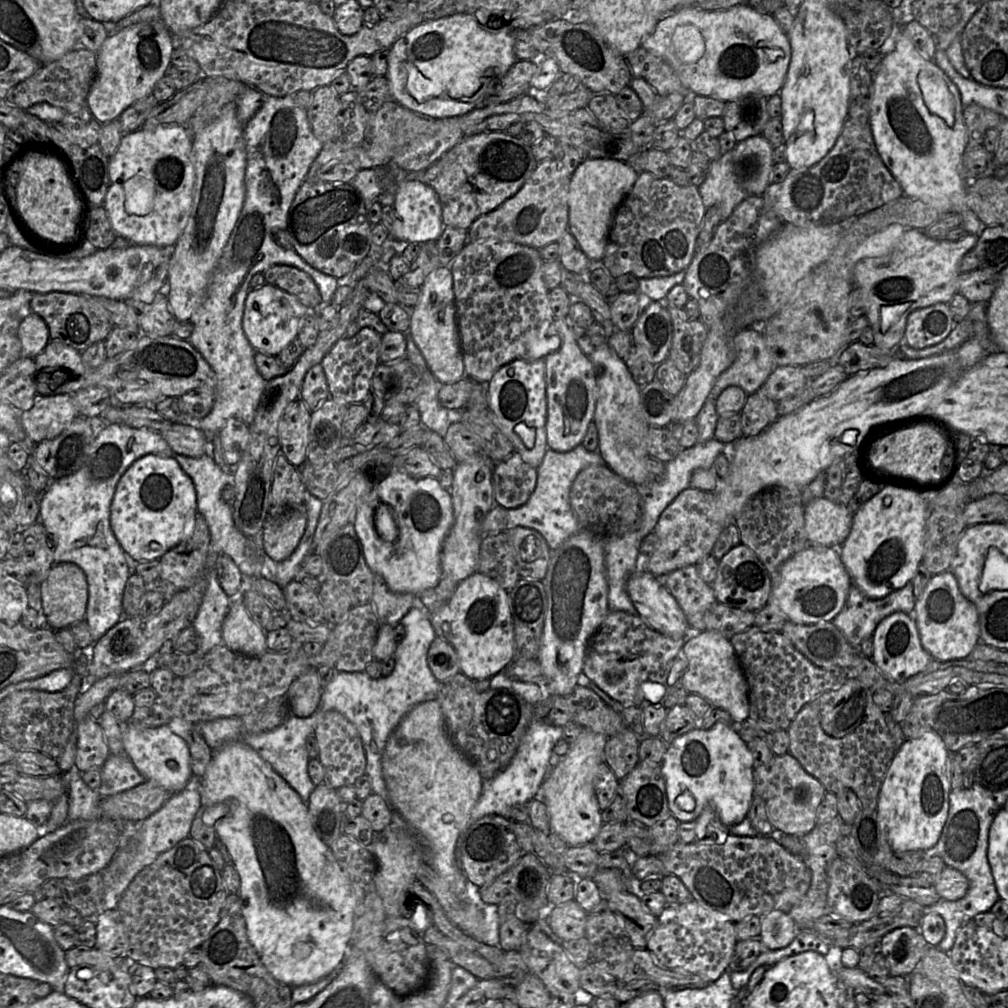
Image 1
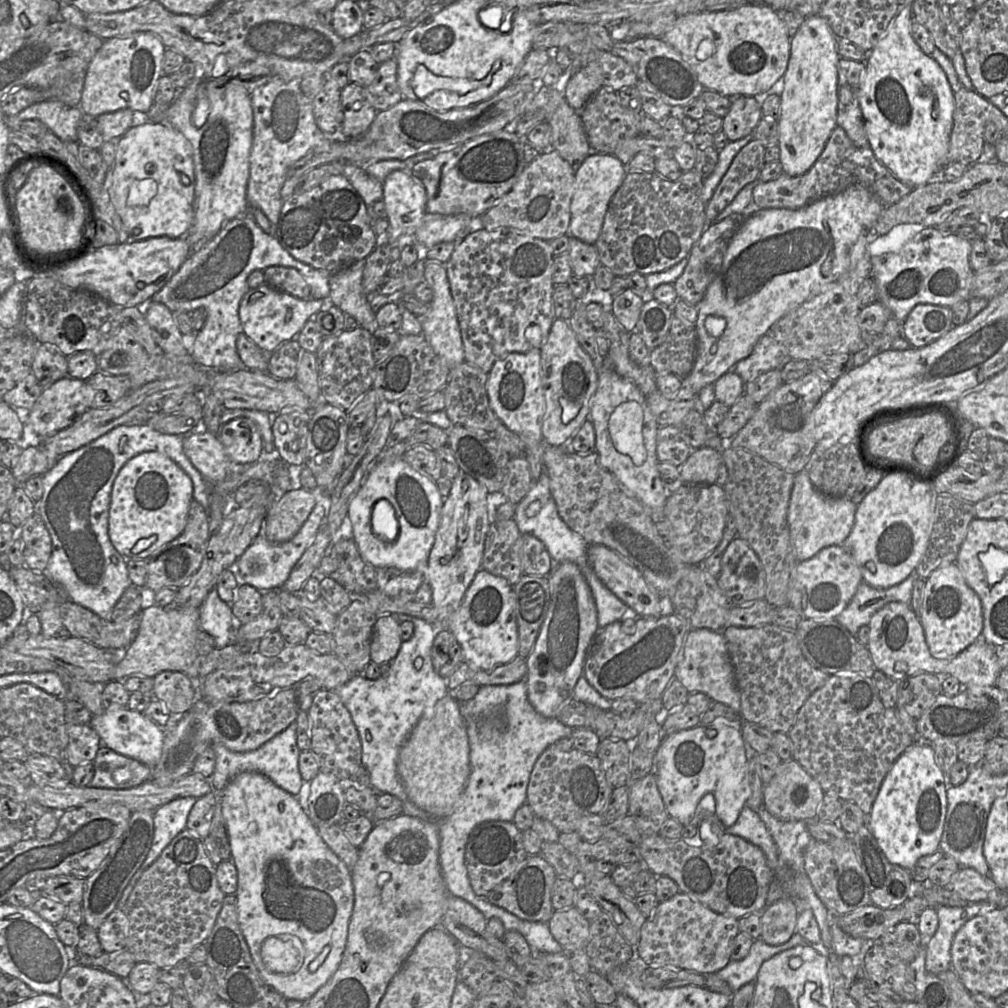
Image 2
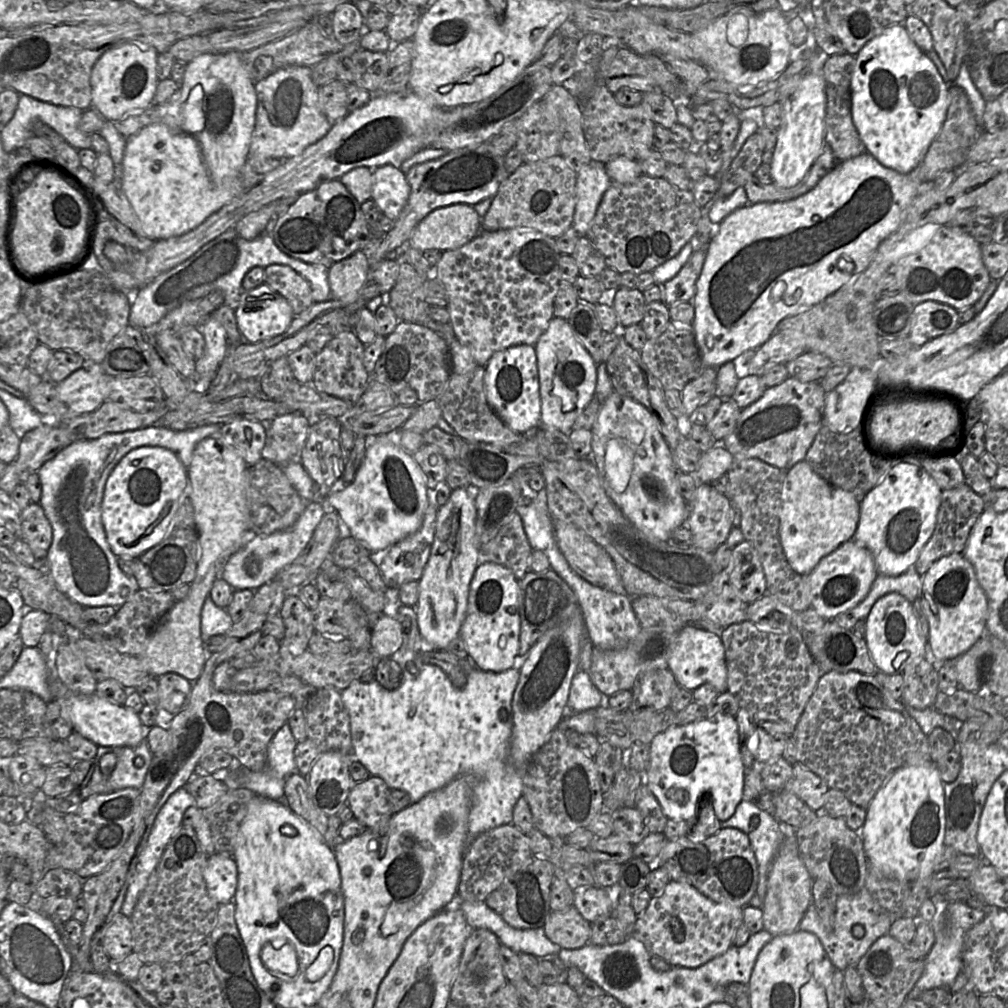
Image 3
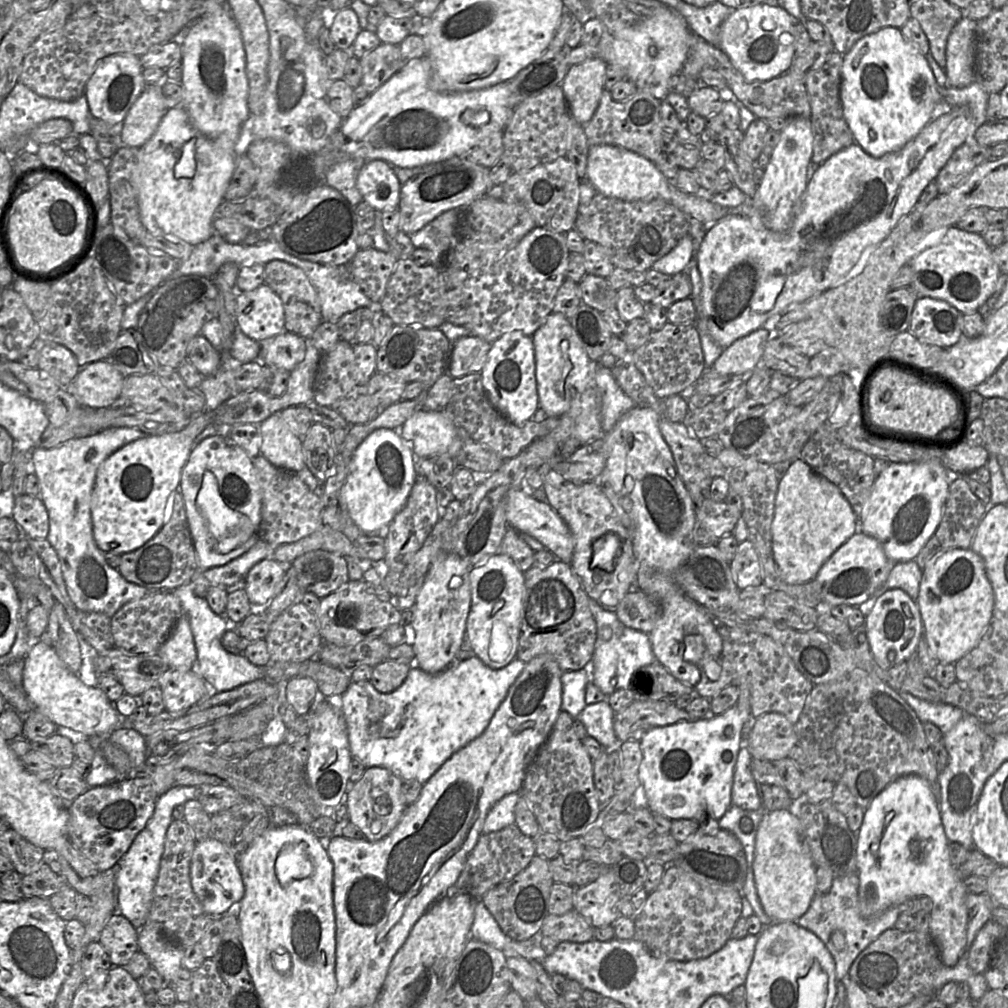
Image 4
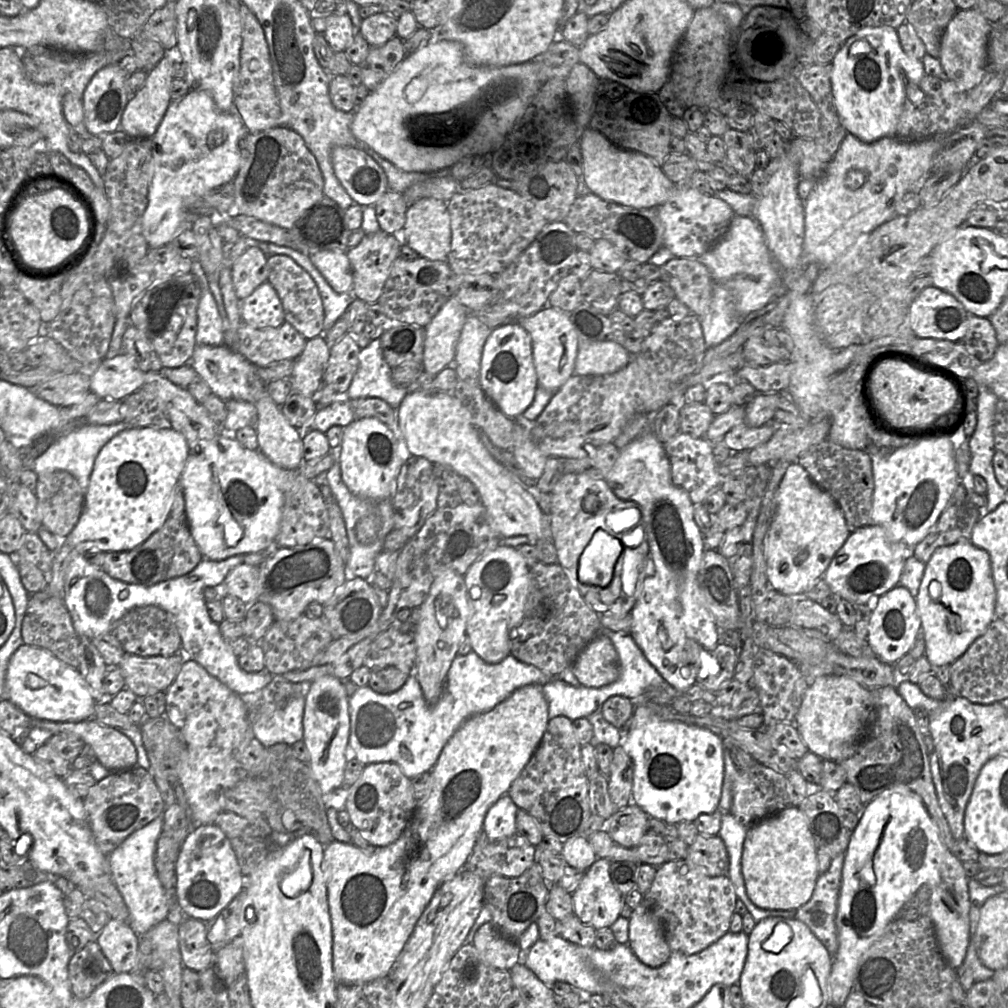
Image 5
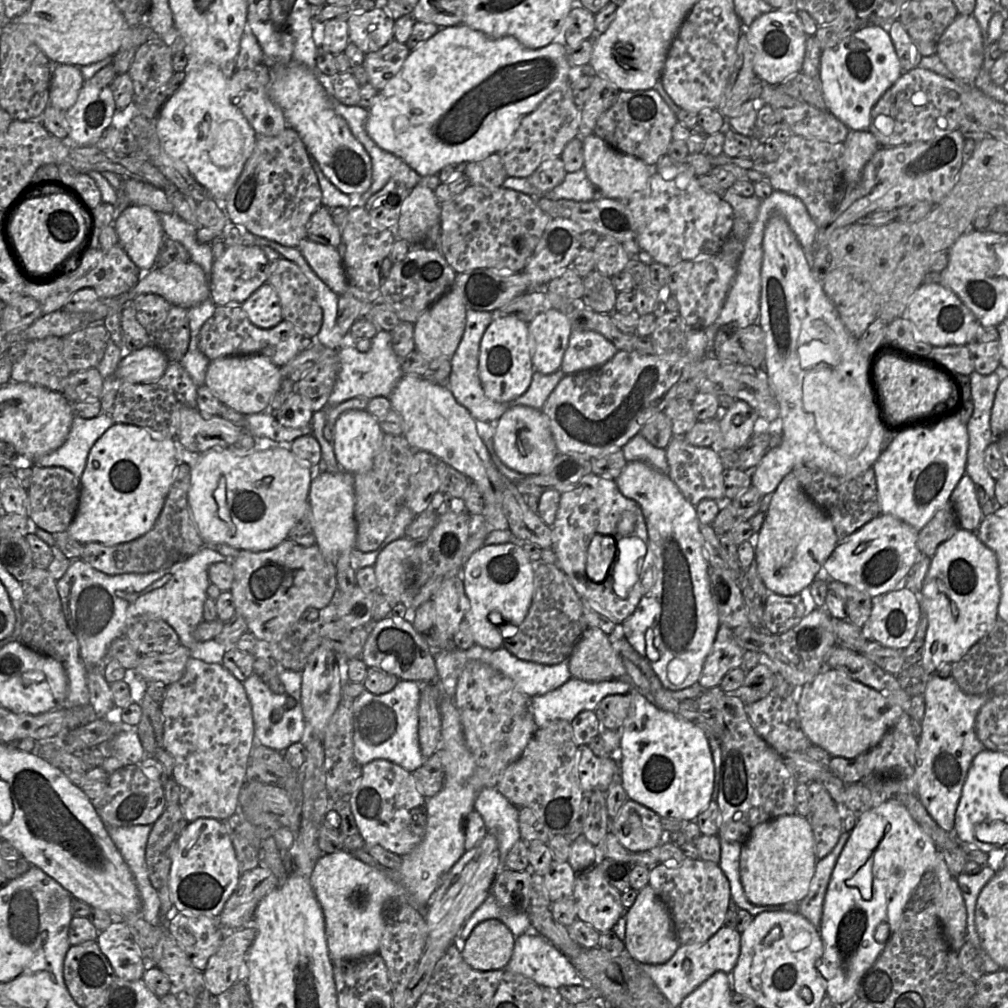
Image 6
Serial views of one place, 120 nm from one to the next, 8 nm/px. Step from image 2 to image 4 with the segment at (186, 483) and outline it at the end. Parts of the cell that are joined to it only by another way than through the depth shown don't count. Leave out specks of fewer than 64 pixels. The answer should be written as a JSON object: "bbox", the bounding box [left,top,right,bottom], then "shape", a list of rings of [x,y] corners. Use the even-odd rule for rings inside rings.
{"bbox":[91,414,208,555],"shape":[[[201,414],[198,417],[193,417],[191,423],[181,431],[166,433],[162,435],[146,435],[144,438],[135,440],[121,447],[120,449],[112,453],[110,456],[108,456],[99,465],[96,472],[94,488],[92,491],[91,519],[93,527],[93,537],[100,550],[102,550],[104,553],[112,553],[115,555],[122,555],[124,553],[132,552],[143,546],[150,539],[152,539],[160,531],[164,524],[171,519],[173,507],[173,493],[180,486],[182,469],[185,466],[192,449],[195,446],[195,438],[208,426],[207,423],[208,416],[206,416],[205,414]]]}

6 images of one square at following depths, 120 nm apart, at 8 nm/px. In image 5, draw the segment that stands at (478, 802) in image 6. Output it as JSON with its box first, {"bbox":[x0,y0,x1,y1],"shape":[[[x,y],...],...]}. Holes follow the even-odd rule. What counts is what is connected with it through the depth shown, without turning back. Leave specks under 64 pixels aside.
{"bbox":[483,794,517,841],"shape":[[[507,794],[500,797],[487,811],[483,831],[489,841],[498,841],[517,833],[517,805]]]}

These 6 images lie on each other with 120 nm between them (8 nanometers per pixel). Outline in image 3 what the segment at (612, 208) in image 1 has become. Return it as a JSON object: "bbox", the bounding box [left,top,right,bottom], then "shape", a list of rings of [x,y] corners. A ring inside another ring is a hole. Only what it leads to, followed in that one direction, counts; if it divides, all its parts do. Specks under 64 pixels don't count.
{"bbox":[572,160,611,236],"shape":[[[592,160],[577,172],[577,203],[572,229],[585,236],[605,191],[611,186],[605,163]]]}

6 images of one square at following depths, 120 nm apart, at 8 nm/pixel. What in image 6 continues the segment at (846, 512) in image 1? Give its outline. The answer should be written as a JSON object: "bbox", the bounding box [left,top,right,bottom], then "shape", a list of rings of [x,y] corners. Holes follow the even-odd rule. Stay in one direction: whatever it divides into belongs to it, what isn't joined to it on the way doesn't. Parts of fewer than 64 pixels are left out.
{"bbox":[753,474,838,596],"shape":[[[787,474],[773,492],[764,523],[753,540],[758,574],[766,588],[782,596],[799,594],[815,580],[838,543],[830,518],[804,493],[795,475]]]}

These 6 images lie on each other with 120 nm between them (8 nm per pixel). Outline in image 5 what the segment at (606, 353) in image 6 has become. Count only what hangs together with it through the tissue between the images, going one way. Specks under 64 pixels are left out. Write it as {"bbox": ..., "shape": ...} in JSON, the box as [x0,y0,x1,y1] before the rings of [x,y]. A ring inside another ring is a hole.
{"bbox":[574,341,632,375],"shape":[[[611,341],[579,342],[574,375],[606,375],[623,369],[632,355]]]}

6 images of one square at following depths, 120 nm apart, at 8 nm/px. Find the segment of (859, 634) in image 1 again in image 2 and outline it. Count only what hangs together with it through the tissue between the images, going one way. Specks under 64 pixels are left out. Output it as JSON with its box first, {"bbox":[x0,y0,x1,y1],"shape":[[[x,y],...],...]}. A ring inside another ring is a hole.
{"bbox":[836,575,915,636],"shape":[[[915,575],[885,589],[875,588],[862,582],[854,597],[836,618],[852,635],[856,636],[862,626],[868,625],[872,616],[890,602],[901,602],[910,606]]]}

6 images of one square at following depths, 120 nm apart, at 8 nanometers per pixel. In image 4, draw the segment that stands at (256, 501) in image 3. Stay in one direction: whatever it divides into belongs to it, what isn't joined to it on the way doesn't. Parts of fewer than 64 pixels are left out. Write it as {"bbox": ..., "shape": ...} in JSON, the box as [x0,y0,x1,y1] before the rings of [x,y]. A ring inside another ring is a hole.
{"bbox":[252,455,324,546],"shape":[[[263,455],[252,458],[262,492],[259,537],[273,546],[289,544],[311,535],[324,526],[321,517],[322,500],[299,478],[272,465]]]}

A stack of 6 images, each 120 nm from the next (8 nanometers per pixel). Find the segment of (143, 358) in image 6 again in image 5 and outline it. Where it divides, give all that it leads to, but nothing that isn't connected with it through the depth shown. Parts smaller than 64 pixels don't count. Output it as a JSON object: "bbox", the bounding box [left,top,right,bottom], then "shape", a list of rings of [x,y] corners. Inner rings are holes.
{"bbox":[90,354,145,401],"shape":[[[119,354],[111,359],[104,358],[97,364],[97,368],[90,379],[90,391],[101,400],[121,401],[144,384],[145,373],[139,369],[134,358],[129,355]]]}

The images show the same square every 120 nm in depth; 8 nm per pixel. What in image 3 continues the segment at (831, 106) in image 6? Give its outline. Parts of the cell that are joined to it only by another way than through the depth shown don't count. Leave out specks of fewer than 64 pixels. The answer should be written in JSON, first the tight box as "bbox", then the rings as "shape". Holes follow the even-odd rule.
{"bbox":[850,24,950,174],"shape":[[[904,24],[885,28],[868,41],[855,57],[850,85],[851,113],[866,151],[887,168],[902,174],[911,173],[921,164],[941,130],[950,105],[949,88],[935,64],[911,39]]]}

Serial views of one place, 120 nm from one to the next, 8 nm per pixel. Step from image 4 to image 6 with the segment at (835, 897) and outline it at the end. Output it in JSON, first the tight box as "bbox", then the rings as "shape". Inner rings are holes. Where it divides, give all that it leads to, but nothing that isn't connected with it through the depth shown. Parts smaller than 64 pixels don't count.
{"bbox":[799,826,850,929],"shape":[[[843,826],[843,832],[832,851],[824,858],[817,860],[809,891],[799,903],[799,913],[818,929],[832,872],[849,837],[850,832],[845,831]]]}

